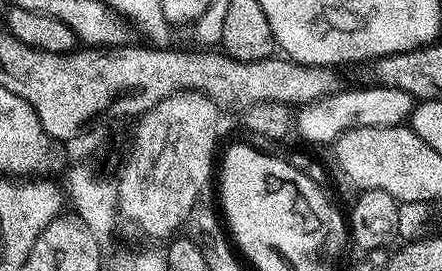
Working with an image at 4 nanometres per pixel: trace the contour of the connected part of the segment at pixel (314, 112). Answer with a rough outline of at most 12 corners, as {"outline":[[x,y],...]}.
{"outline":[[354,89],[294,114],[307,141],[347,129],[402,125],[413,110],[400,89]]}

